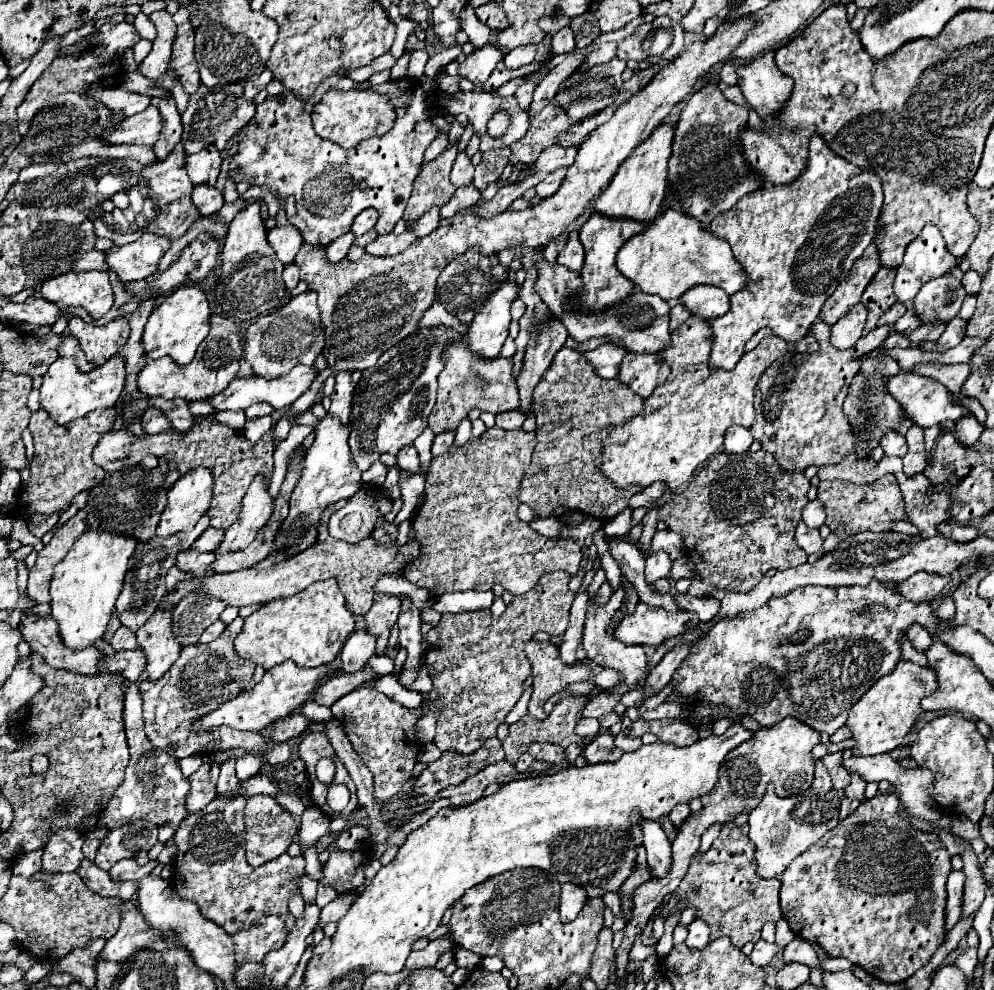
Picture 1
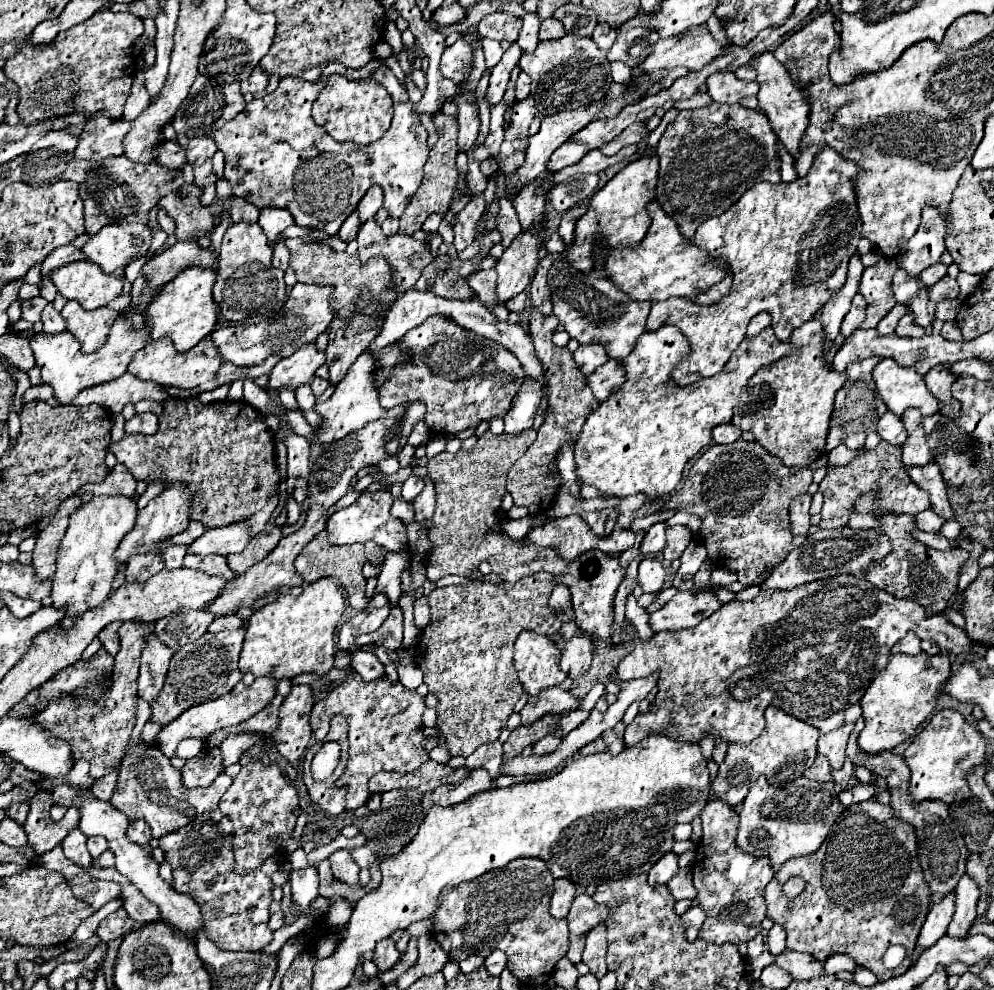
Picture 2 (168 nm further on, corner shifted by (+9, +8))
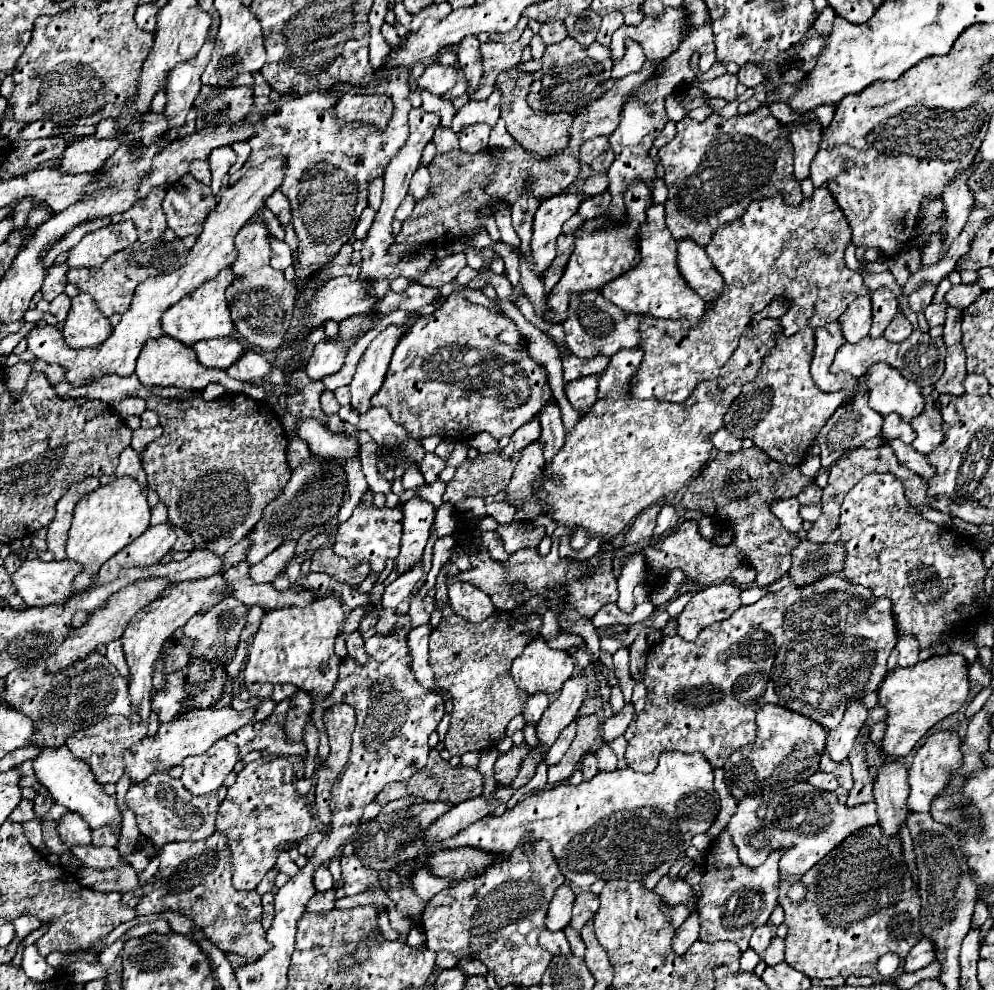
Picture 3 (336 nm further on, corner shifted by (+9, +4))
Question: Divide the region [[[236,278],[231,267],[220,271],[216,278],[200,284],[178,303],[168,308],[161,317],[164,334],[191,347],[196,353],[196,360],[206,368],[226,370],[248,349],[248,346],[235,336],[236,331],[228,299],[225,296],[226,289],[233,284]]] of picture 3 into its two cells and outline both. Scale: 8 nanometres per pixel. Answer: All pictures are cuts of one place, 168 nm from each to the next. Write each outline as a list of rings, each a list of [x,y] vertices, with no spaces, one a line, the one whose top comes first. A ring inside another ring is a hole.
[[[231,267],[226,268],[220,271],[216,278],[200,284],[178,303],[173,304],[161,317],[164,334],[179,340],[181,344],[186,344],[188,347],[192,347],[200,340],[235,336],[236,331],[225,293],[236,278]]]
[[[233,336],[200,340],[191,348],[202,366],[226,370],[240,359],[248,346],[240,338]]]

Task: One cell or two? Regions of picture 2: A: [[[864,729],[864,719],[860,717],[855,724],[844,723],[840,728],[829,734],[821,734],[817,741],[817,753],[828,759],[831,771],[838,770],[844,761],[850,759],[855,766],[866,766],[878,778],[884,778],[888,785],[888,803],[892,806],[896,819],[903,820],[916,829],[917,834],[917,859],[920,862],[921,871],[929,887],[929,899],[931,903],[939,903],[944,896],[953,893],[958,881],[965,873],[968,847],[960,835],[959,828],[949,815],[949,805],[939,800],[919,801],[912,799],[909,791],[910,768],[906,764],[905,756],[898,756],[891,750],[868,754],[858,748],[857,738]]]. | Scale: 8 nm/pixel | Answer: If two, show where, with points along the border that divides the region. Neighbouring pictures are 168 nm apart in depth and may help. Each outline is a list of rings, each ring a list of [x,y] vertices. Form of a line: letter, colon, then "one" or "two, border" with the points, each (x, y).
A: two, border (854, 724), (845, 745), (844, 752), (847, 758)

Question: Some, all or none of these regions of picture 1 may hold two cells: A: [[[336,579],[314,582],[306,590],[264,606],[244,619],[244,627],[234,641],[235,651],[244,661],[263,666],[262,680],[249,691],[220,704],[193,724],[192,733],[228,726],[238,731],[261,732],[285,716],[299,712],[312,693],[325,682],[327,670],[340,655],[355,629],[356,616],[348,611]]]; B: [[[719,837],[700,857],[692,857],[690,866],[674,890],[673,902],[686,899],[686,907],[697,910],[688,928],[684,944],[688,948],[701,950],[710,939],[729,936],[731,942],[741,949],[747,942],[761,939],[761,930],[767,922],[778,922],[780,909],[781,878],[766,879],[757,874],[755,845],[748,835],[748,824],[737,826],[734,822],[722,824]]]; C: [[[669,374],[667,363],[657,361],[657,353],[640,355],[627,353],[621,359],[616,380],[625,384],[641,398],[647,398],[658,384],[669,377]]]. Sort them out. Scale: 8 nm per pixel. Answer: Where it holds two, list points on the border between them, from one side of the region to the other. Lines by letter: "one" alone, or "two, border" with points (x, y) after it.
A: two, border (327, 665), (304, 667), (291, 660), (285, 660), (265, 671)
B: two, border (696, 917), (700, 917), (708, 926), (710, 938)
C: one

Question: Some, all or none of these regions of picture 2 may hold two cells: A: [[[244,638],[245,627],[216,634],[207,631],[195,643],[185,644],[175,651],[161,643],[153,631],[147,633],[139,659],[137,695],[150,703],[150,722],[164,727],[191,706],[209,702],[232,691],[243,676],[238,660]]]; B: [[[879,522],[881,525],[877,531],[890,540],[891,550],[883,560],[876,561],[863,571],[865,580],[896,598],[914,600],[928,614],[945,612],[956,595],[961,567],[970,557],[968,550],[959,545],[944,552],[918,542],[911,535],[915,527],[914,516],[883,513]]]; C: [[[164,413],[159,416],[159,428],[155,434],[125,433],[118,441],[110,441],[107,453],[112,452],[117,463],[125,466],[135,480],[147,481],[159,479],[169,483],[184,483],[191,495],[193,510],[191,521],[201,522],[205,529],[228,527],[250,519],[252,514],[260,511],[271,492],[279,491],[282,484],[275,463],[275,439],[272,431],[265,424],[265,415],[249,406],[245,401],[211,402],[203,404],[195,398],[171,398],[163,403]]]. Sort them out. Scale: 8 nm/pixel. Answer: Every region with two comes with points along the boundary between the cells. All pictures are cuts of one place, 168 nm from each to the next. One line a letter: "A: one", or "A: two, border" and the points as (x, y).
A: two, border (175, 651), (169, 659), (160, 692), (151, 703)
B: one
C: one

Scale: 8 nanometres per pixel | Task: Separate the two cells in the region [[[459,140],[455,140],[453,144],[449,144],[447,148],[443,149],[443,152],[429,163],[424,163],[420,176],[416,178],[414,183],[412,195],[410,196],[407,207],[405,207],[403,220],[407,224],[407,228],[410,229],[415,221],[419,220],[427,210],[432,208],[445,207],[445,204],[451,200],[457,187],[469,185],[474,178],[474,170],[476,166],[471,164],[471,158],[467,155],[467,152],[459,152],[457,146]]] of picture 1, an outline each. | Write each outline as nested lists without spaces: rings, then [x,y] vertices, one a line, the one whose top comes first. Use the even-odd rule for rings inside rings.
[[[455,140],[453,144],[449,144],[447,148],[444,148],[437,158],[429,163],[424,163],[420,176],[416,178],[412,195],[408,200],[402,218],[405,220],[408,229],[427,210],[445,207],[445,204],[455,194],[455,190],[458,189],[450,179],[453,163],[457,154],[459,154],[458,144],[459,140]]]
[[[462,151],[457,154],[450,173],[450,179],[456,187],[469,185],[472,182],[476,166],[471,163],[471,158],[467,155],[467,152]]]

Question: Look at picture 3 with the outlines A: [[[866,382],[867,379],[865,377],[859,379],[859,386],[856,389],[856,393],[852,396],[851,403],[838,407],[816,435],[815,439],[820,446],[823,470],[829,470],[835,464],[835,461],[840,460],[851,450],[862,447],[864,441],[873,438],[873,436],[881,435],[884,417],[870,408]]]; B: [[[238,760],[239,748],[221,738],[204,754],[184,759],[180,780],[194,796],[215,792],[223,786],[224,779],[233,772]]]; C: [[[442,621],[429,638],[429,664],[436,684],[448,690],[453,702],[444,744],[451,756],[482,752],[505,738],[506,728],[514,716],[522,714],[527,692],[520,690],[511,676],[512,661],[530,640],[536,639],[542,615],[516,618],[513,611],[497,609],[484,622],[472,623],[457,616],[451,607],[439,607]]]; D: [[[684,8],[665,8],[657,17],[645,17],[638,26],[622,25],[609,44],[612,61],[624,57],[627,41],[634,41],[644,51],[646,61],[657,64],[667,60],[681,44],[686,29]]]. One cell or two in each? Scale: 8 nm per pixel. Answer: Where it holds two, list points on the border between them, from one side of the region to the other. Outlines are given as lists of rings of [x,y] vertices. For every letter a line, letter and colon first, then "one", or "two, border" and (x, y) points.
A: one
B: one
C: one
D: one

